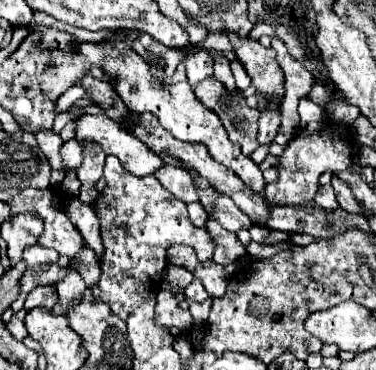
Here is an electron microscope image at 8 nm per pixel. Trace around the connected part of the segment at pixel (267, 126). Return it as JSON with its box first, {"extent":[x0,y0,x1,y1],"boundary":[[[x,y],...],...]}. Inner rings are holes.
{"extent":[258,104,280,144],"boundary":[[[280,104],[278,106],[264,106],[262,108],[262,116],[260,116],[260,132],[258,132],[258,140],[260,144],[272,144],[274,136],[280,130]]]}

